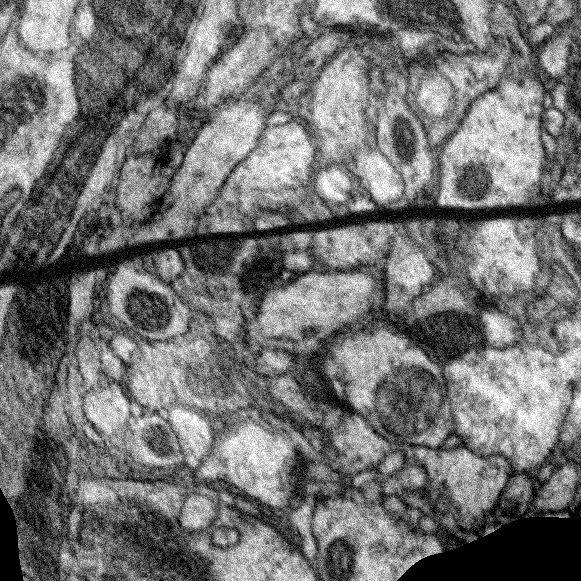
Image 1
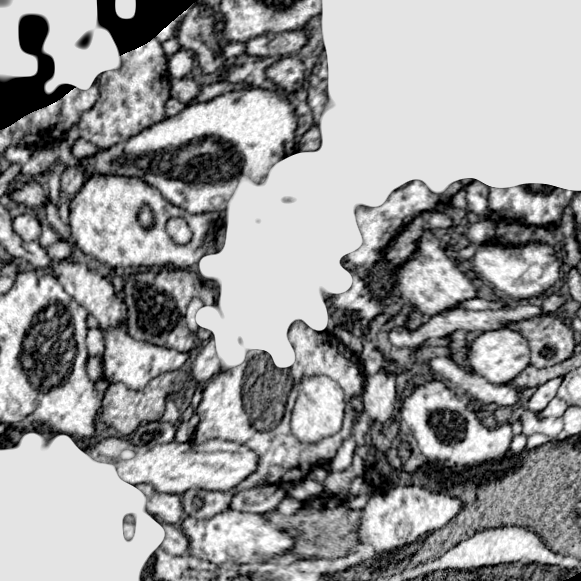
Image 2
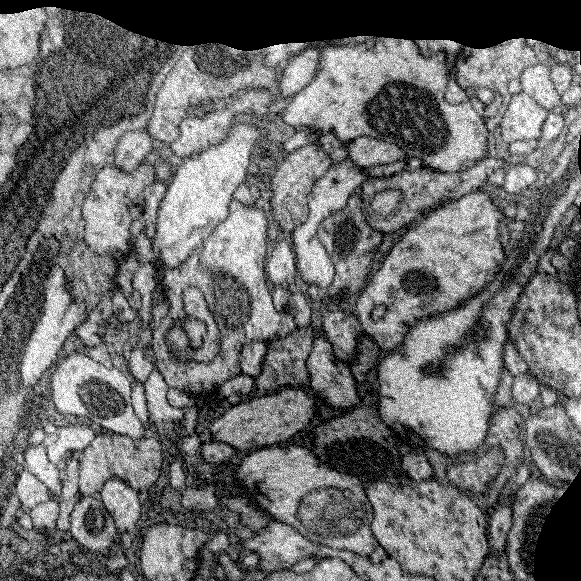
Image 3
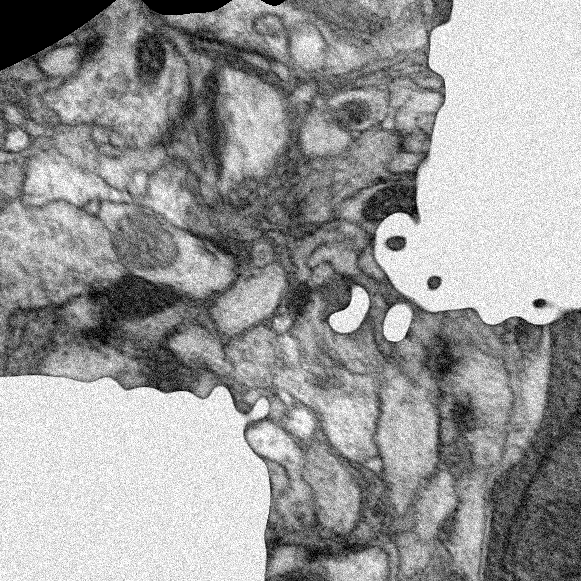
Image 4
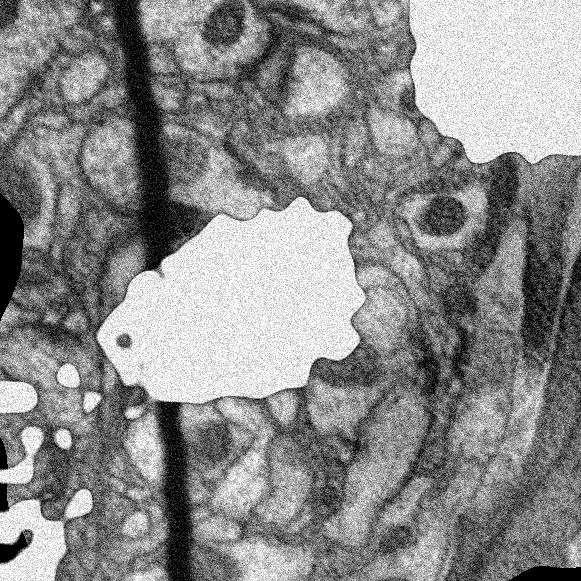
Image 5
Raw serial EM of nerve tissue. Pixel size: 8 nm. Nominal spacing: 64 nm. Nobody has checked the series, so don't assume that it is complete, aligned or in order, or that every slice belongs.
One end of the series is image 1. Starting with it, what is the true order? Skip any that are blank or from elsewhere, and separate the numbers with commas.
1, 4, 3, 5, 2

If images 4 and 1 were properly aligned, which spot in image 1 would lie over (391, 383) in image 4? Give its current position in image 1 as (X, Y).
(205, 190)

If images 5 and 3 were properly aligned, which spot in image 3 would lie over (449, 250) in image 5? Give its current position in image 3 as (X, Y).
(102, 364)

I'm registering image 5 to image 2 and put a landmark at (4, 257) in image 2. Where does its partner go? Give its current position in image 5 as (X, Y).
(154, 558)

